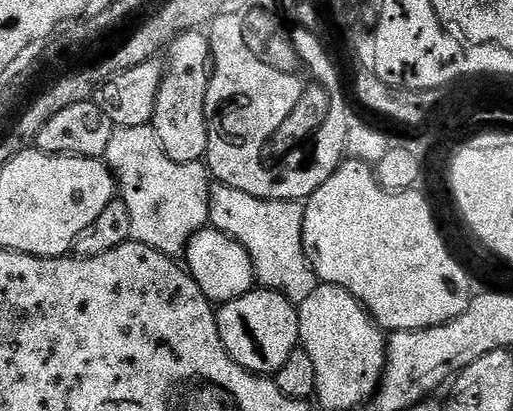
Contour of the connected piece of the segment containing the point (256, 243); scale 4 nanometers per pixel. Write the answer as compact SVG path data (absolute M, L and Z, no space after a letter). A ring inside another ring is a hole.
M213 182L210 186L208 217L211 226L225 231L239 241L252 255L256 277L261 288L276 291L292 303L299 304L318 286L315 269L304 251L304 208L300 201L274 201L250 197L242 189L230 189L230 185Z

